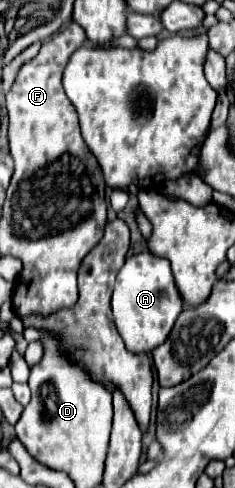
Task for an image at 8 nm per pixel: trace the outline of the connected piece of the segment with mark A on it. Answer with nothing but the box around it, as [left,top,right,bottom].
[112,251,182,353]

